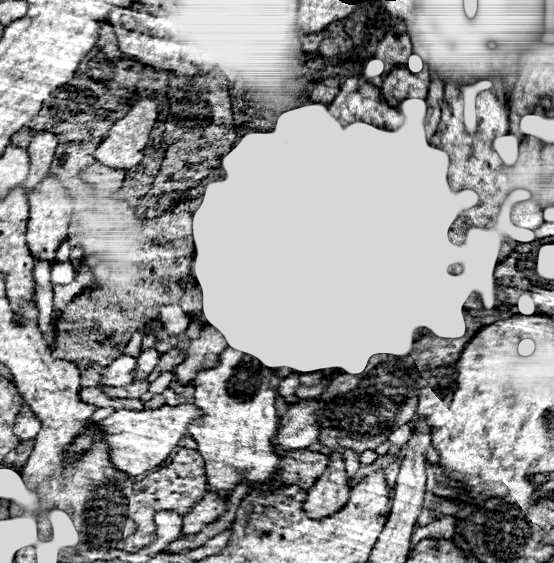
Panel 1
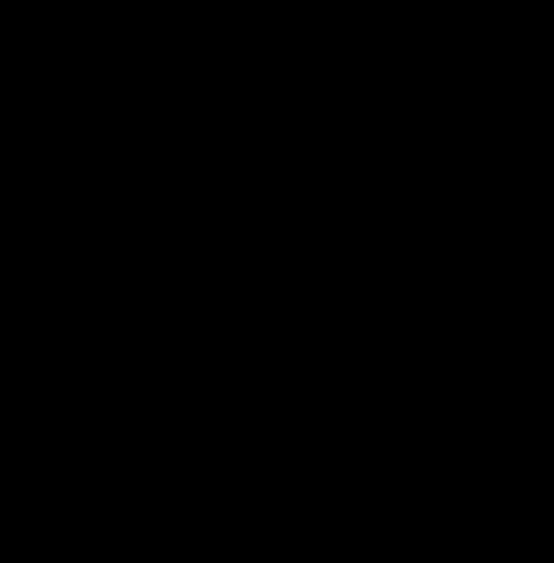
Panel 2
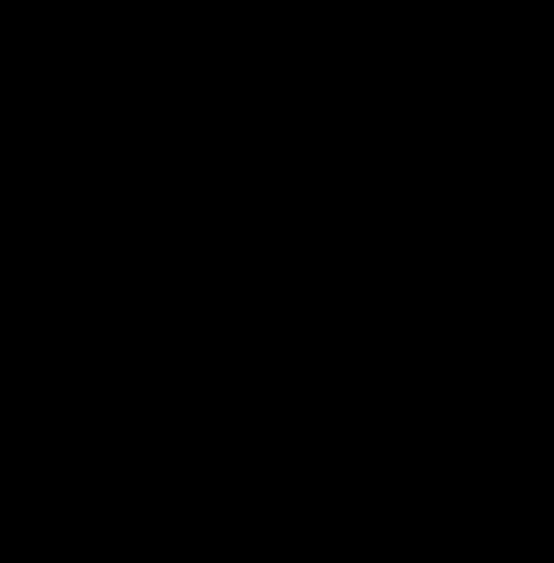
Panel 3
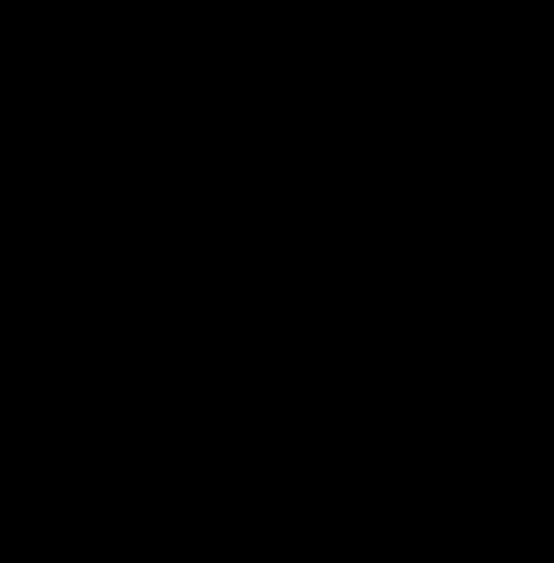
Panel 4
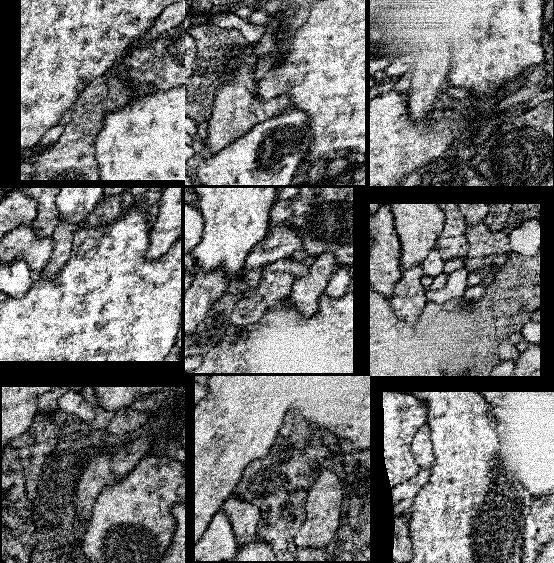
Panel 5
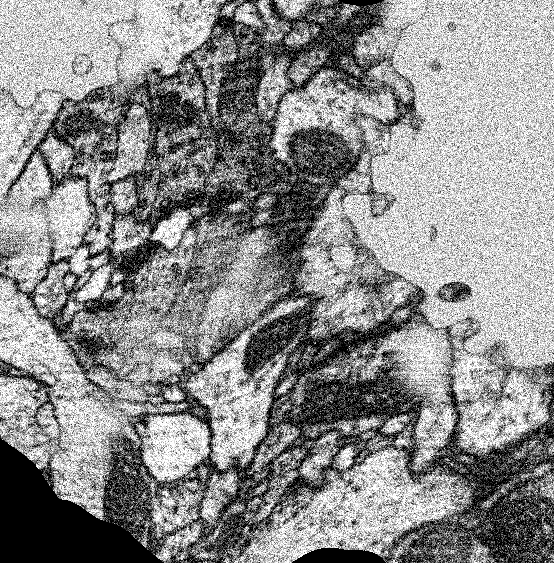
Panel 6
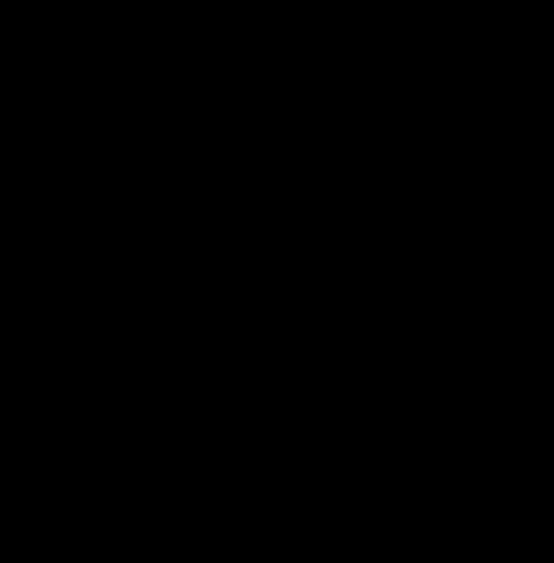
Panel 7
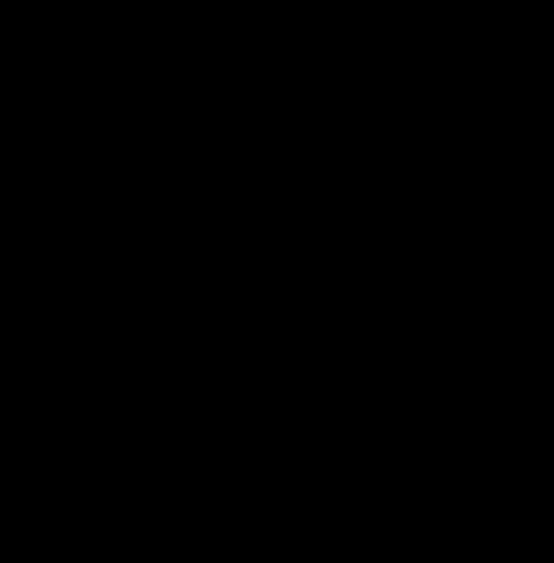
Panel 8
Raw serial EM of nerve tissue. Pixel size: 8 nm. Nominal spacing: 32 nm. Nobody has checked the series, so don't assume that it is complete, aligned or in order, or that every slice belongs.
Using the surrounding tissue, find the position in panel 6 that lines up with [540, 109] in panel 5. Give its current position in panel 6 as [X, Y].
[546, 480]

